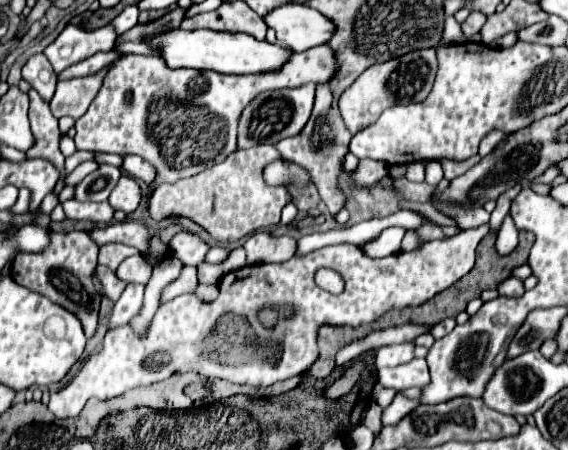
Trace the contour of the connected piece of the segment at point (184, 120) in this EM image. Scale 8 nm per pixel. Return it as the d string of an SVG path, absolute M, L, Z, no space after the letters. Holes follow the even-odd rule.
M313 46L305 52L291 54L289 62L279 70L259 72L259 74L219 74L205 70L169 70L165 62L157 56L145 54L123 54L111 66L103 78L103 84L93 98L85 116L81 116L75 124L75 146L77 150L93 150L93 152L113 152L113 154L137 154L157 168L157 182L153 182L151 190L155 190L161 182L175 182L181 178L189 178L221 160L225 160L237 148L237 124L243 108L261 92L277 90L277 88L297 88L305 82L327 82L335 72L335 58L329 46ZM125 92L133 92L133 100L125 102ZM189 106L209 106L209 114L217 114L221 122L207 122L207 116L199 116L197 108Z

